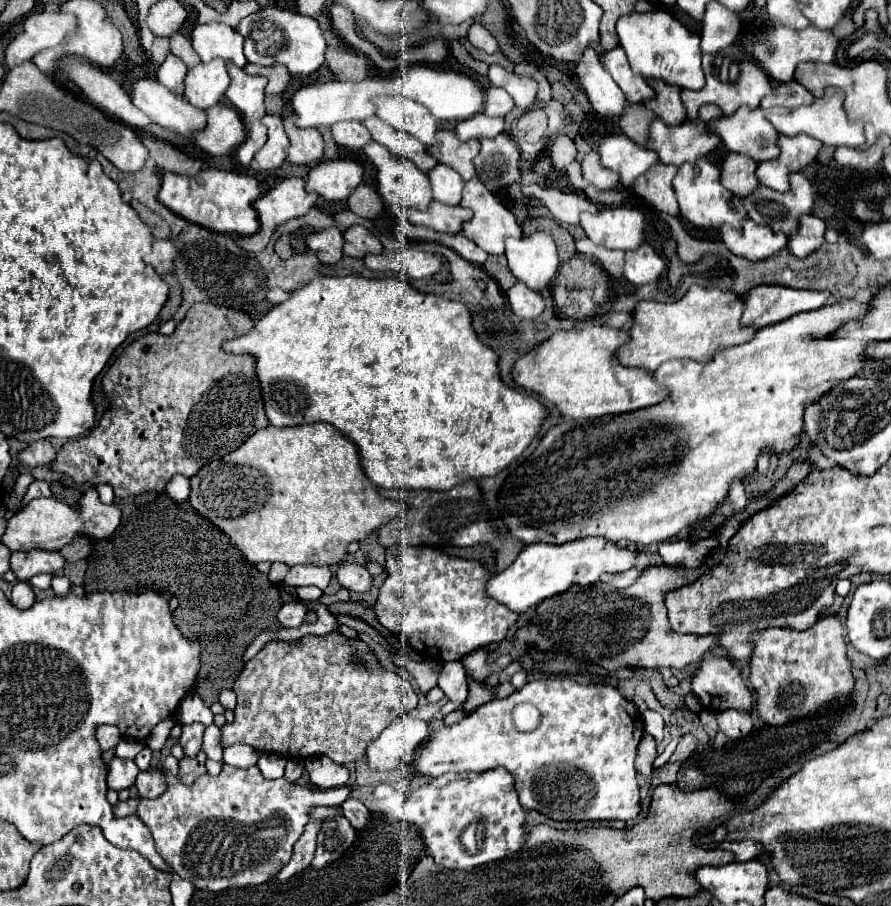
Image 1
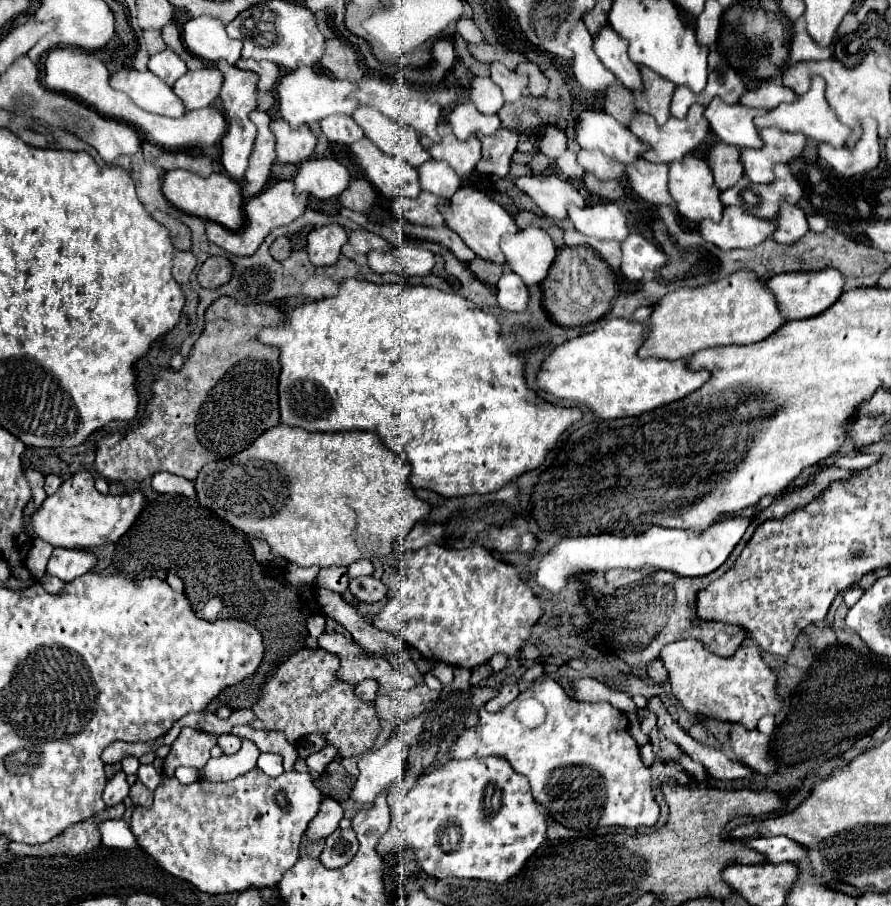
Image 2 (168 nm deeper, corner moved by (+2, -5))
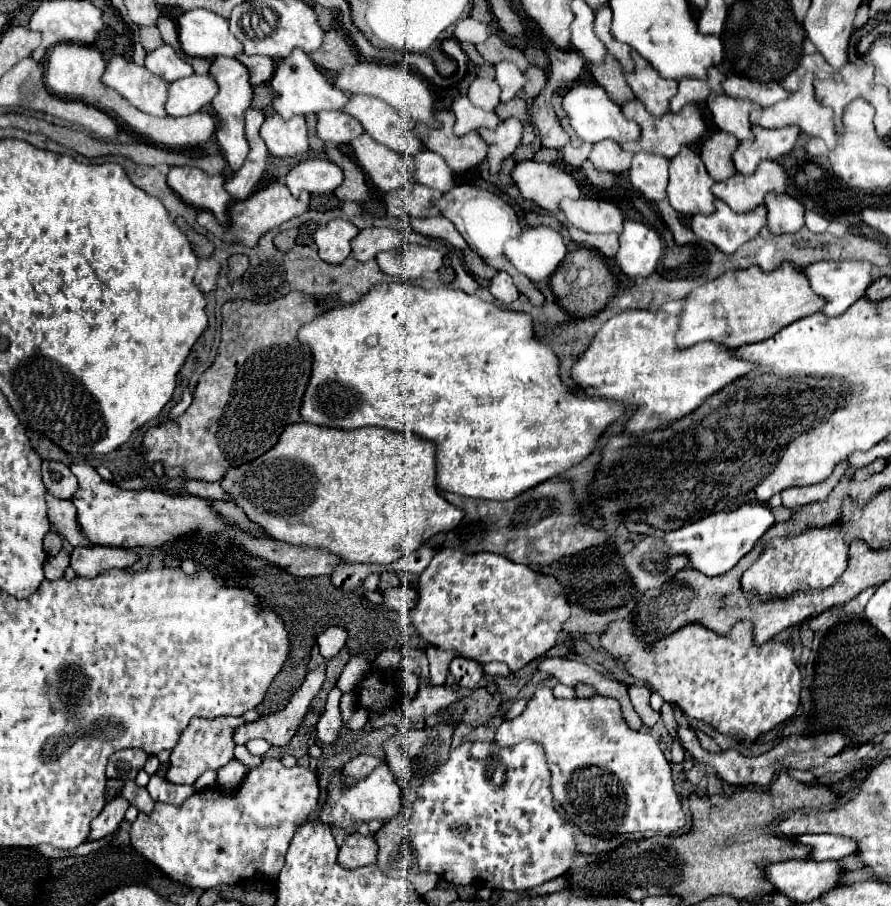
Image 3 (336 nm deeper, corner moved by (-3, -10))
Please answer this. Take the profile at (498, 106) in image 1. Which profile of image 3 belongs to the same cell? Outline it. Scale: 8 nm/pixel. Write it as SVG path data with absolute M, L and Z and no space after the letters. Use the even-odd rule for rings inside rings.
M475 78L469 86L469 100L483 108L483 110L495 110L495 106L499 104L499 94L501 94L501 88L495 80L489 80L489 78Z

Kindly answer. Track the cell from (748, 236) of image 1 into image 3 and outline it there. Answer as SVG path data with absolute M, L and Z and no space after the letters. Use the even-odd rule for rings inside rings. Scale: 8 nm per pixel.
M715 200L715 212L711 216L693 216L691 228L695 236L711 242L725 254L733 254L741 244L749 242L765 226L767 210L755 208L755 212L733 212L723 200Z

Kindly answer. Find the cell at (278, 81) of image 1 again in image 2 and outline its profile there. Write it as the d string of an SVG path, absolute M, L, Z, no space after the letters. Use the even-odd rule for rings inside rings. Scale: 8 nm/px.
M240 59L236 63L238 69L248 69L260 75L258 89L260 91L272 91L280 79L280 67L270 61L254 61L254 59Z

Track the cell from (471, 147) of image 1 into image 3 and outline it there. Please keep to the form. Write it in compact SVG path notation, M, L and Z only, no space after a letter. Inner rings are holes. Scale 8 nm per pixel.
M437 110L435 118L439 120L439 128L429 130L427 138L423 138L425 148L441 154L451 170L465 172L469 168L475 168L485 160L487 144L477 132L469 132L467 136L455 136L453 124L455 116L449 110Z

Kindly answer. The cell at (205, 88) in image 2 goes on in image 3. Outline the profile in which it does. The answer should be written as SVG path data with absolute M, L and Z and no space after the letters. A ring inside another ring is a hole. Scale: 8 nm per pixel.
M187 76L181 80L175 80L169 84L167 94L167 114L173 118L189 116L199 112L205 104L211 102L211 98L217 92L217 84L211 76Z

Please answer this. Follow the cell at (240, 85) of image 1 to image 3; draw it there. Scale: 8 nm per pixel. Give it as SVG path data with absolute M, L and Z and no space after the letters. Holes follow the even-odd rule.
M217 56L211 62L209 74L215 78L215 82L219 86L219 92L211 100L211 106L213 106L213 110L217 114L217 120L219 120L215 138L221 146L221 150L223 150L231 170L239 170L247 152L249 152L249 146L247 146L247 140L245 140L245 122L243 122L243 114L251 106L251 98L253 98L253 88L249 84L249 72L239 60L227 58L227 56Z

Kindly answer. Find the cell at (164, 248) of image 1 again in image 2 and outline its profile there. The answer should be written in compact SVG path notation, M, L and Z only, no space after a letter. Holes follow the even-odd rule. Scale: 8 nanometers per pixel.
M174 251L172 275L180 285L186 285L190 281L194 267L196 267L196 257L190 255L190 251Z

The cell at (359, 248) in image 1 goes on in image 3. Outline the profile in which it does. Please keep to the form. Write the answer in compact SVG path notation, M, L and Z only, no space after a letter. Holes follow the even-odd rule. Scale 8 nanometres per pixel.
M365 228L353 240L353 256L361 262L375 258L383 250L397 250L403 246L403 236L391 228Z

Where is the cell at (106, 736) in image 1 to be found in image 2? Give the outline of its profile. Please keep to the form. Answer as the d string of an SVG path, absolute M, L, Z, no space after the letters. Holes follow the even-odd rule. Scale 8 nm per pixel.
M158 739L156 743L150 741L150 743L126 743L126 741L114 741L110 743L104 751L102 751L102 761L104 763L118 763L122 757L126 755L134 755L134 757L140 757L148 751L156 751L158 747L162 745L162 739Z

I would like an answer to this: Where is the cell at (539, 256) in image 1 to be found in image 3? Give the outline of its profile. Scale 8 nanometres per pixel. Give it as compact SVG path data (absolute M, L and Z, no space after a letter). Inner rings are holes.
M549 226L527 228L505 244L507 260L535 284L551 278L565 254L567 246L561 234Z

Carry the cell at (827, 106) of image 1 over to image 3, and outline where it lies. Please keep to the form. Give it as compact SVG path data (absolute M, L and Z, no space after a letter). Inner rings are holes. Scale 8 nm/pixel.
M805 74L801 80L799 90L791 92L787 100L781 100L779 104L773 104L769 108L755 108L751 112L751 122L759 124L763 128L781 128L781 126L799 126L807 136L819 136L827 142L829 148L835 146L837 134L835 134L835 124L833 124L833 110L823 106L817 98L815 98L815 88L813 88L813 74Z

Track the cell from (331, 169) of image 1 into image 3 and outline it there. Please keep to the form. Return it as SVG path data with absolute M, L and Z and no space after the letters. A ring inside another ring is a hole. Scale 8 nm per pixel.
M307 158L289 170L285 180L293 196L299 196L301 190L309 194L327 194L343 182L343 172L337 164L329 160Z

